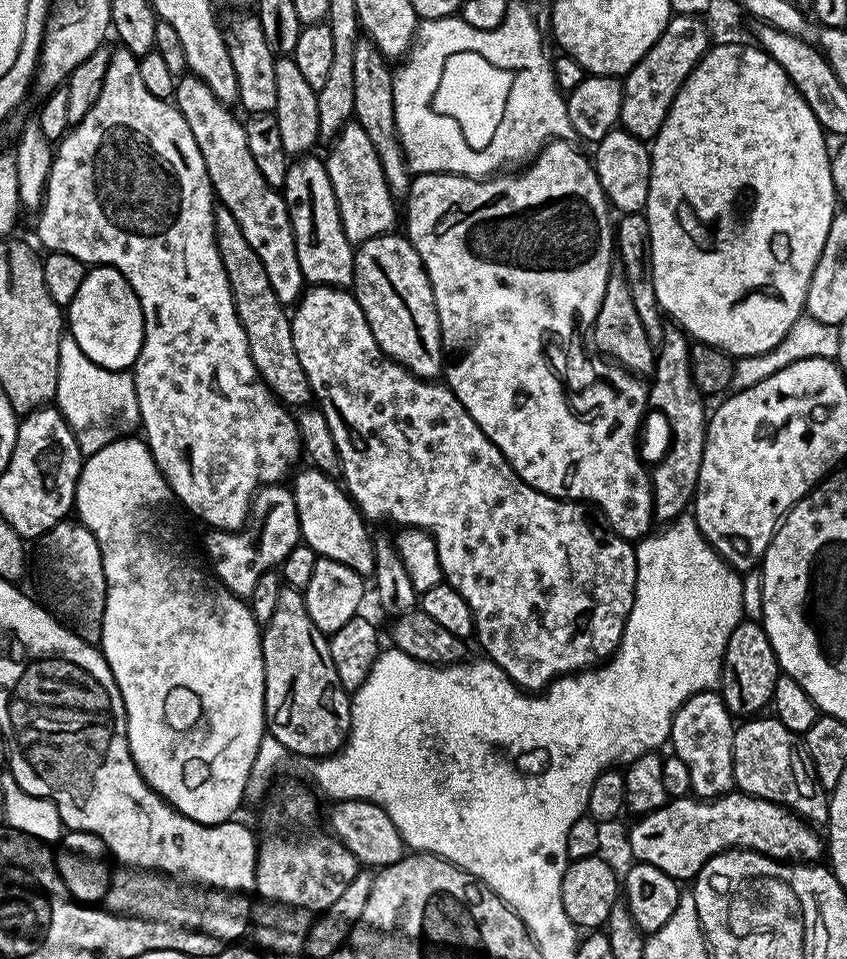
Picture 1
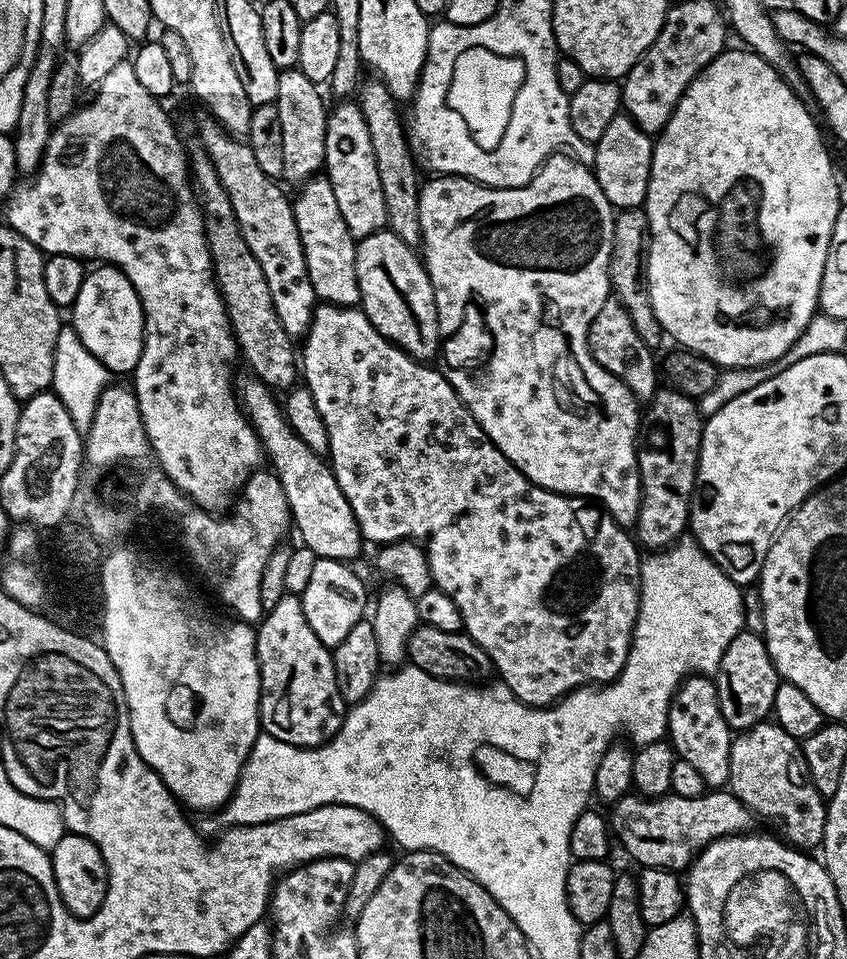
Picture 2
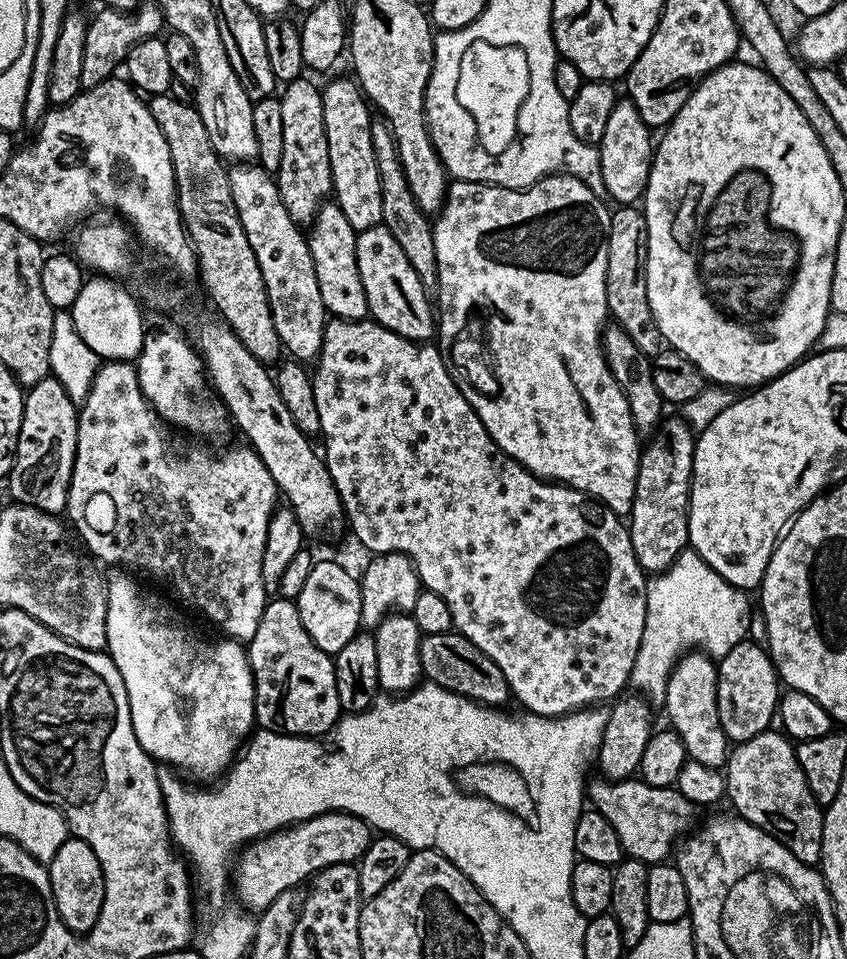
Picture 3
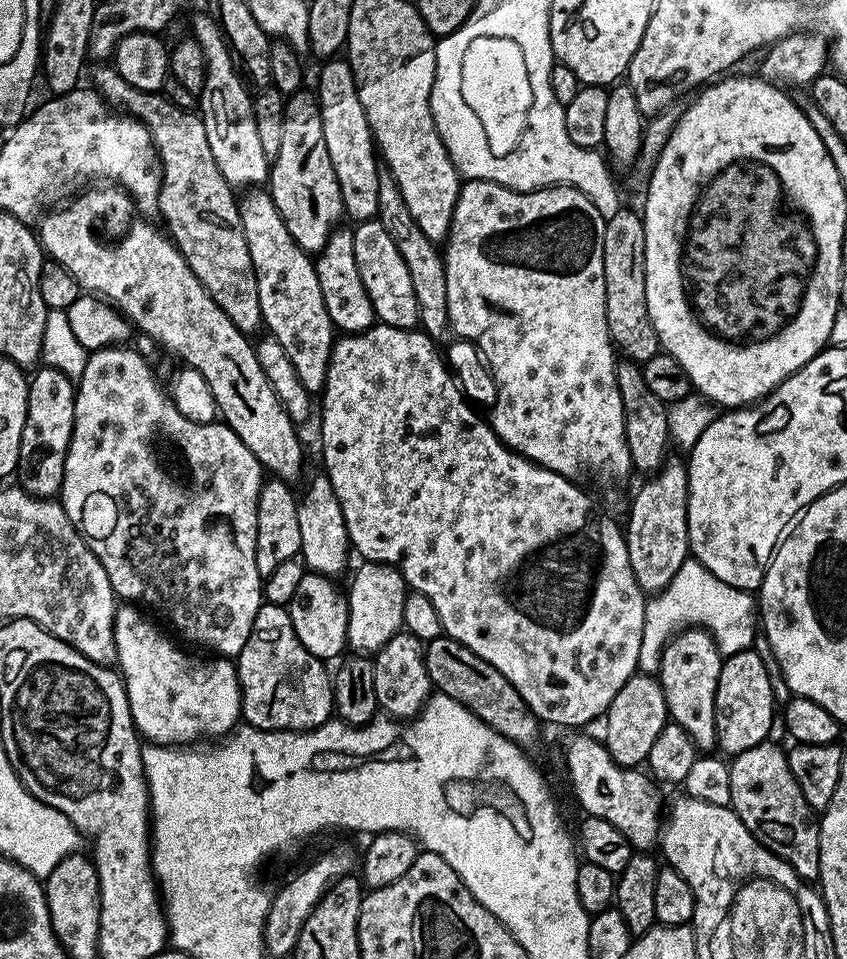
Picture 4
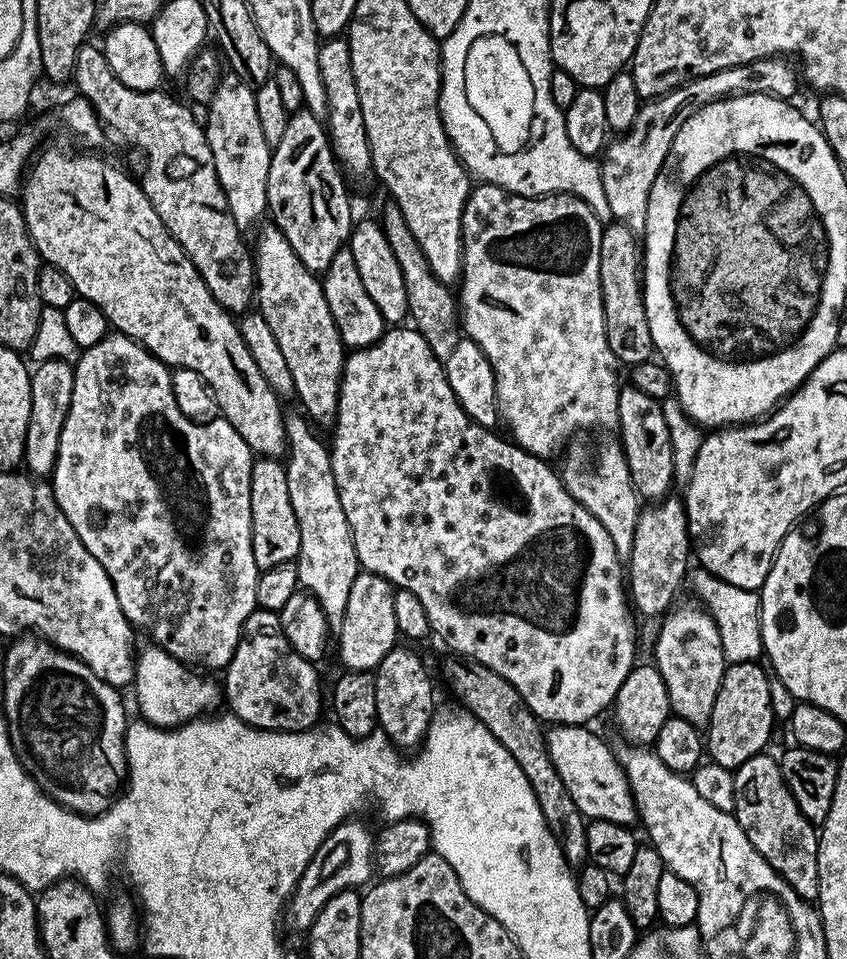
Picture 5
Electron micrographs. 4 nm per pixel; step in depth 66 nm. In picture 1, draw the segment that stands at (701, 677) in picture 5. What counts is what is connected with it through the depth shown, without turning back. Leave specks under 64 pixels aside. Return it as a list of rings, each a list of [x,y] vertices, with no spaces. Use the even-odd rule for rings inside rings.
[[[716,690],[694,694],[674,714],[670,748],[675,756],[686,762],[686,770],[690,770],[690,786],[697,797],[715,798],[733,791],[736,783],[733,731],[734,717]]]

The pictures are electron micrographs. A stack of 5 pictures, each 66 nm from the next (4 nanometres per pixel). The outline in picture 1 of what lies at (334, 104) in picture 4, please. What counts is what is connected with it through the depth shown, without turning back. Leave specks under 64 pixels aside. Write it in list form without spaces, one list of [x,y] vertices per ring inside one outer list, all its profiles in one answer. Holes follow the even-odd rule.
[[[349,122],[331,141],[332,153],[326,156],[330,182],[334,186],[334,198],[342,218],[342,230],[353,246],[365,244],[379,236],[387,236],[396,224],[397,201],[393,200],[386,186],[386,174],[382,174],[382,162],[374,154],[374,146],[366,130],[355,122]]]

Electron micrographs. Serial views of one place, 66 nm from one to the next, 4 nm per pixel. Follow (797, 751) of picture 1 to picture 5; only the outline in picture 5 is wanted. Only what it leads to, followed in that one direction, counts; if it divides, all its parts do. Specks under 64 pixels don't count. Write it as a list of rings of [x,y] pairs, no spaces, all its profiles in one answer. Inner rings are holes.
[[[761,754],[746,758],[742,766],[732,773],[734,778],[735,818],[746,830],[746,838],[754,842],[754,850],[770,862],[770,866],[787,882],[790,887],[809,902],[819,901],[820,883],[818,882],[818,846],[820,837],[817,825],[811,824],[798,810],[794,794],[782,778],[779,759],[775,755]]]

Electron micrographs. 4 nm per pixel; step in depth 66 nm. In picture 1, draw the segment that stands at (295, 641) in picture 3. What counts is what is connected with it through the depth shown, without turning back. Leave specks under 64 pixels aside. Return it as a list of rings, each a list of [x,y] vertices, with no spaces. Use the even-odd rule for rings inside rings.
[[[281,587],[278,606],[262,632],[260,642],[264,655],[264,723],[267,731],[289,752],[307,758],[333,756],[344,746],[352,730],[352,705],[350,693],[344,689],[330,658],[328,636],[318,626],[304,605],[303,591]]]

